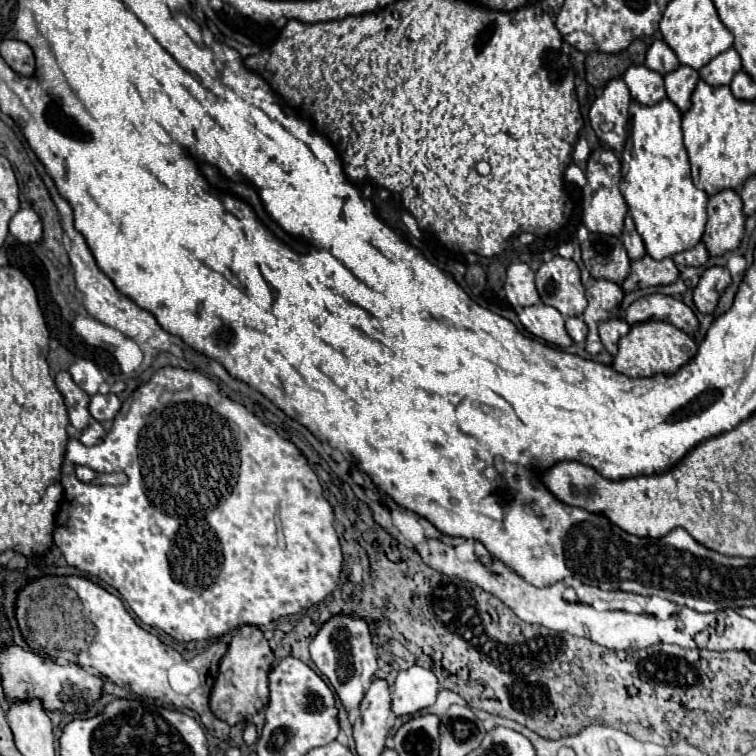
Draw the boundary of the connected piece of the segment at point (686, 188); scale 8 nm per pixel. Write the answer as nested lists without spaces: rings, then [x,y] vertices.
[[[668,99],[652,107],[636,101],[630,105],[630,135],[622,151],[620,191],[652,259],[666,259],[692,249],[700,243],[706,225],[708,195],[692,183],[680,121],[680,111]]]

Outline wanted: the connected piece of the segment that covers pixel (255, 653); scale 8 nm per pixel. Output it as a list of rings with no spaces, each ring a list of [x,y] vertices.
[[[244,625],[240,627],[230,645],[226,655],[220,661],[218,677],[214,681],[212,693],[210,693],[210,709],[212,713],[226,721],[228,725],[242,723],[248,715],[258,713],[268,703],[268,669],[274,661],[272,649],[268,647],[268,641],[264,633],[258,627]]]

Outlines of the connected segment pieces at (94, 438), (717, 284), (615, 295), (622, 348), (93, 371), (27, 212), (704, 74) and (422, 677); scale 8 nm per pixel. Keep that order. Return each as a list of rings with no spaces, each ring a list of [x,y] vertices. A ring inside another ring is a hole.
[[[92,421],[84,431],[82,431],[82,435],[80,435],[80,441],[84,443],[84,445],[98,445],[98,443],[102,443],[104,441],[104,437],[106,437],[106,431],[104,431],[104,427],[98,423],[98,421]]]
[[[710,267],[700,277],[698,287],[694,289],[694,305],[700,313],[712,313],[718,305],[720,295],[732,283],[730,271],[726,267]]]
[[[604,279],[594,281],[594,285],[586,291],[588,307],[586,307],[584,315],[582,315],[582,319],[588,325],[586,351],[590,355],[596,355],[596,353],[600,353],[604,349],[602,347],[602,341],[598,337],[598,323],[608,321],[614,315],[614,311],[618,309],[622,297],[624,297],[622,289],[616,283],[604,281]]]
[[[646,321],[646,323],[634,325],[630,333],[620,339],[618,355],[614,357],[612,367],[618,373],[624,373],[628,377],[652,377],[658,373],[672,375],[682,365],[686,365],[690,359],[694,359],[696,351],[698,351],[696,341],[690,335],[686,335],[684,331],[664,321]]]
[[[79,359],[74,365],[70,365],[68,371],[76,385],[80,385],[88,395],[98,393],[98,387],[104,382],[101,369],[88,359]]]
[[[20,209],[12,219],[10,219],[10,233],[20,241],[20,243],[34,243],[40,241],[42,237],[42,221],[38,213],[32,209]]]
[[[728,49],[724,53],[720,53],[718,57],[714,57],[708,65],[704,65],[698,73],[700,79],[712,87],[720,87],[720,85],[730,85],[732,77],[742,69],[742,61],[740,55],[734,49]]]
[[[410,667],[398,673],[392,685],[392,711],[396,715],[412,715],[436,701],[438,679],[430,669]]]

